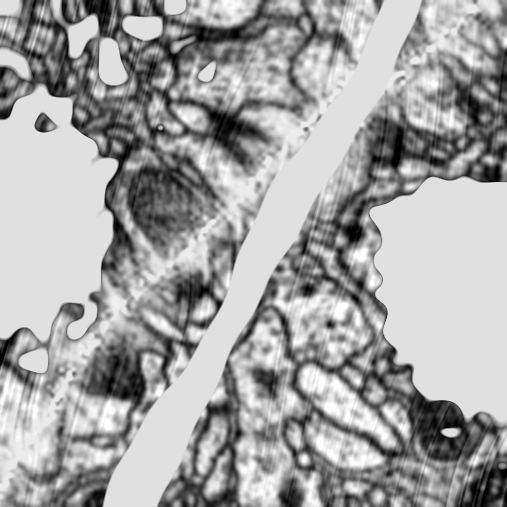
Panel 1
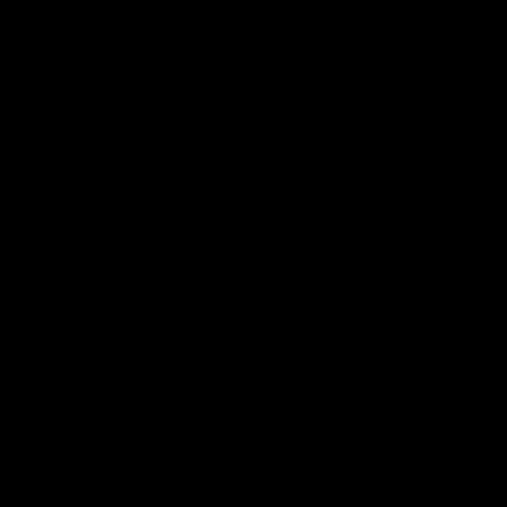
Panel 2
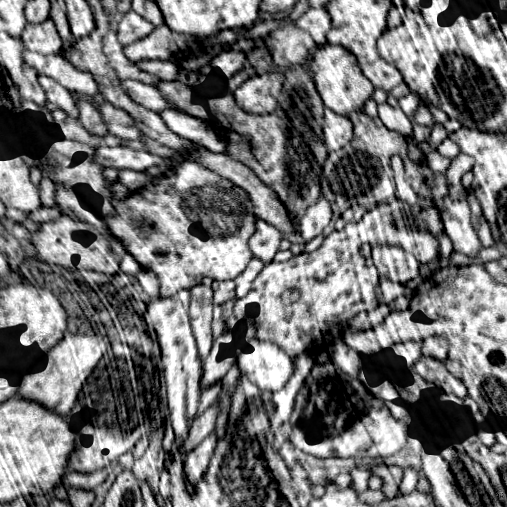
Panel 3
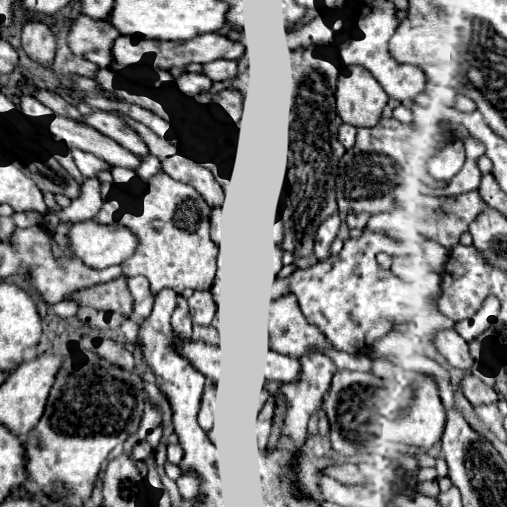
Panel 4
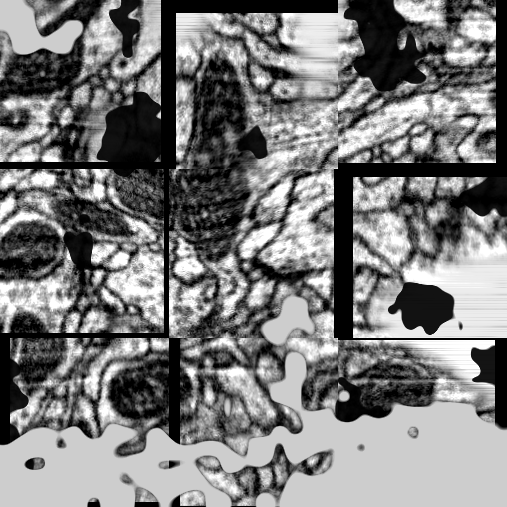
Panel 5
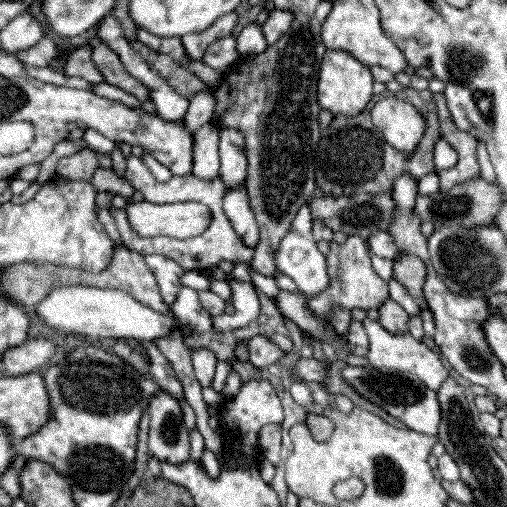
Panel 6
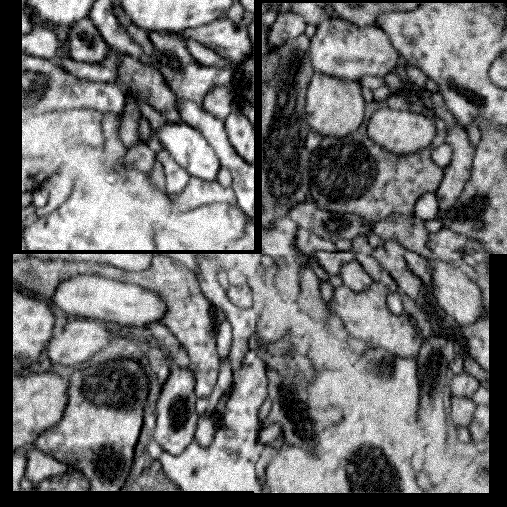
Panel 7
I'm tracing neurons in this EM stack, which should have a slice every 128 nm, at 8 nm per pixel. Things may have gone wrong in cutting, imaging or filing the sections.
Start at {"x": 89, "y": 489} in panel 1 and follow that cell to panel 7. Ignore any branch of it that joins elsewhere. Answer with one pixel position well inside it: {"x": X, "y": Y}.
{"x": 177, "y": 424}

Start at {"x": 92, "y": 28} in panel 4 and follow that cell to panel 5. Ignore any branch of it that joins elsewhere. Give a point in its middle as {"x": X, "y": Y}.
{"x": 346, "y": 52}

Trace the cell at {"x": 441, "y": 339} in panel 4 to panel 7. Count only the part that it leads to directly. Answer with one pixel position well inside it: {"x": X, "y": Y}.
{"x": 354, "y": 277}

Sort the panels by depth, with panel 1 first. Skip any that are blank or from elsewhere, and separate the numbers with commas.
1, 3, 4, 5, 6, 7

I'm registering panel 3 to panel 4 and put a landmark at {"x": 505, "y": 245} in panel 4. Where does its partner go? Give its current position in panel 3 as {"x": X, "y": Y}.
{"x": 482, "y": 260}

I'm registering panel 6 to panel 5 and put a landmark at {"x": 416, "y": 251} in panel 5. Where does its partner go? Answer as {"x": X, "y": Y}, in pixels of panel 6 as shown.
{"x": 101, "y": 228}

